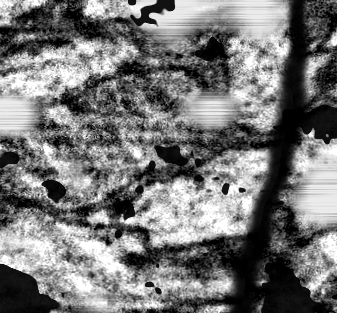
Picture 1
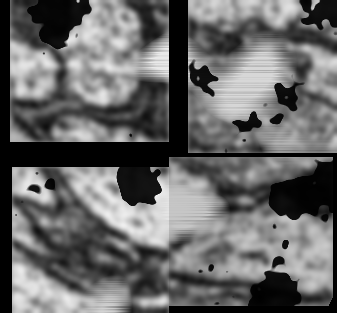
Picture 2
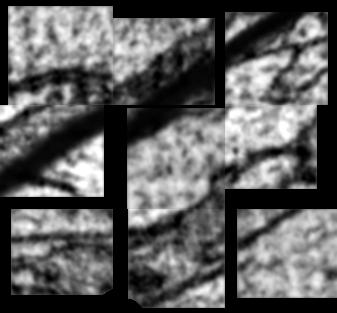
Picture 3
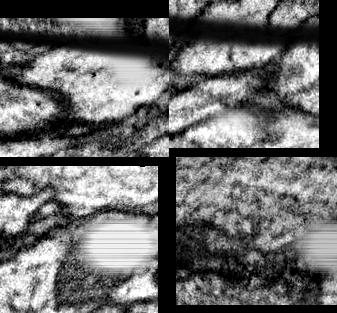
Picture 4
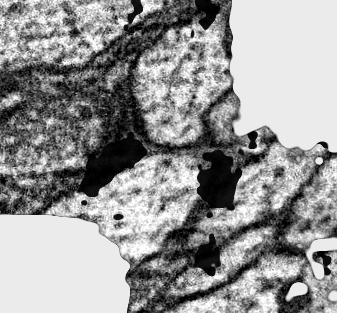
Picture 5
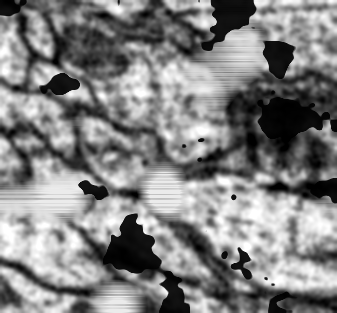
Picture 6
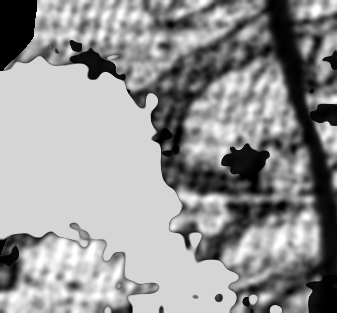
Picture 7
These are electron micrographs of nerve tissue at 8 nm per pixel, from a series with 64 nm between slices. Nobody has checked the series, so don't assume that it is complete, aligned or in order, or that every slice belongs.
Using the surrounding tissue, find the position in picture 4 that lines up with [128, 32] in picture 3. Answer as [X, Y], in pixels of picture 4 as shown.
[301, 182]

